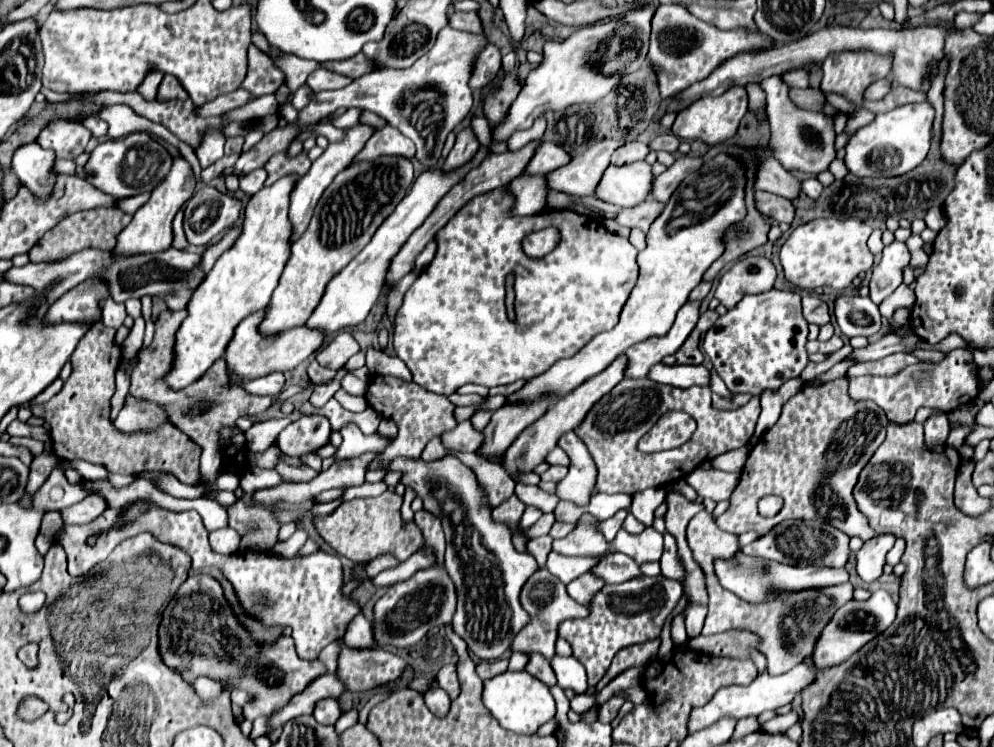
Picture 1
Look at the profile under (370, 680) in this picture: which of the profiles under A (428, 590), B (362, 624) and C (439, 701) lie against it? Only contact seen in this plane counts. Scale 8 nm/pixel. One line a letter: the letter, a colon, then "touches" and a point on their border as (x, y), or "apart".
A: touches (384, 647)
B: touches (354, 646)
C: apart

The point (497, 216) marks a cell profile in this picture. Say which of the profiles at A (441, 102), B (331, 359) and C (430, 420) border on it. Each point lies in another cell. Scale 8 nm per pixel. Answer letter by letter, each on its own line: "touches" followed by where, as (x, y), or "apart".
A: apart
B: apart
C: touches (429, 390)

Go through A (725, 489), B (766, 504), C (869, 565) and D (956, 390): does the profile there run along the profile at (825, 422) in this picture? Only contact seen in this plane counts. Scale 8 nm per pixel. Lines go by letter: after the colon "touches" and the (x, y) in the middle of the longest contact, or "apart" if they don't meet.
A: touches (736, 486)
B: touches (777, 512)
C: touches (872, 538)
D: touches (867, 399)

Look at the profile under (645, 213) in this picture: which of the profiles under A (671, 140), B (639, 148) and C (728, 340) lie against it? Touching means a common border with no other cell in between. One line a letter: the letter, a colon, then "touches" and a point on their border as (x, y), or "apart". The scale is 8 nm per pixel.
A: apart
B: apart
C: apart

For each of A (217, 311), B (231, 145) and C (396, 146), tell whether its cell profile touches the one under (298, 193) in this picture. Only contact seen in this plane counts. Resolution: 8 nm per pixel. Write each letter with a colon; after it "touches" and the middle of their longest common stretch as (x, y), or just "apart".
A: touches (288, 211)
B: apart
C: touches (362, 148)

